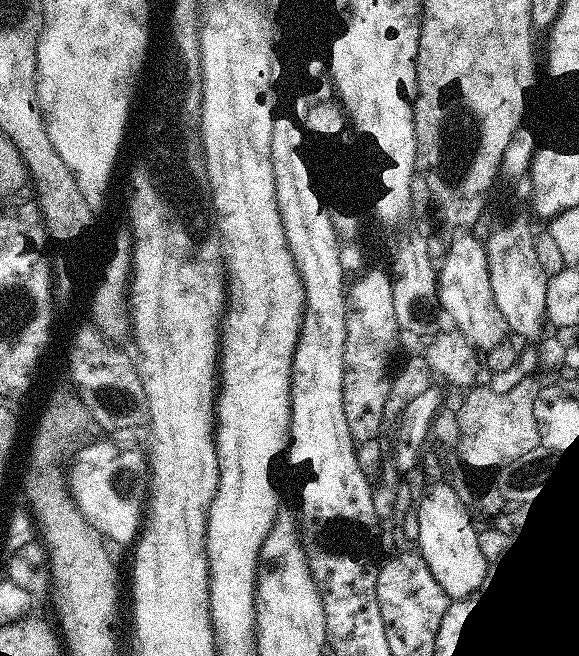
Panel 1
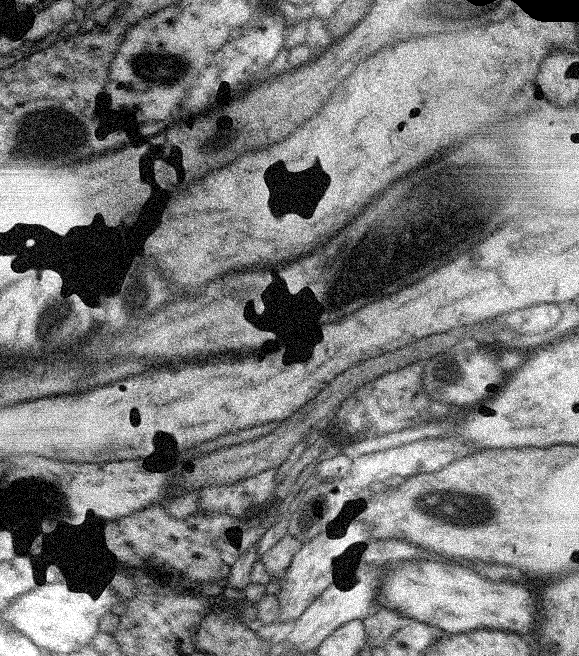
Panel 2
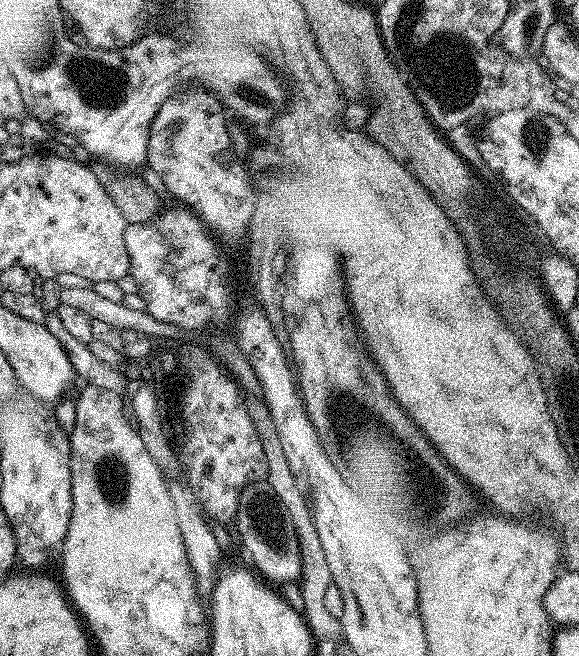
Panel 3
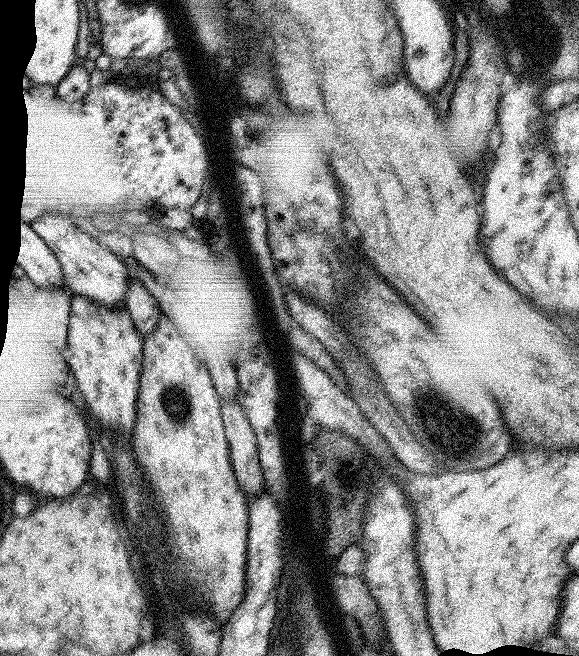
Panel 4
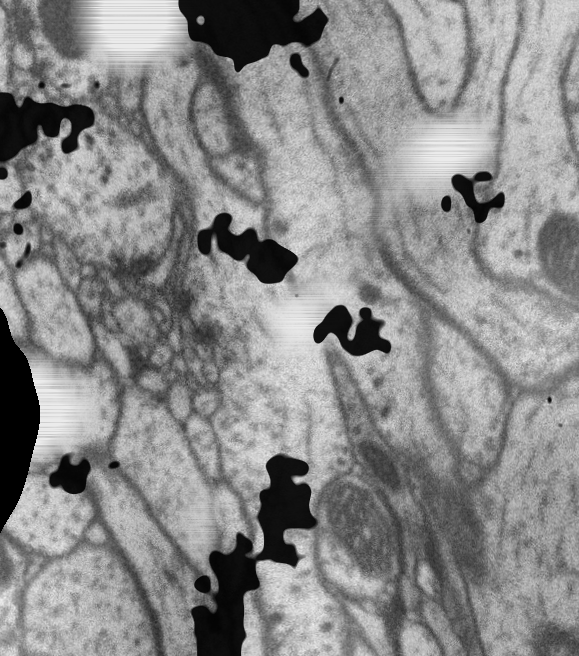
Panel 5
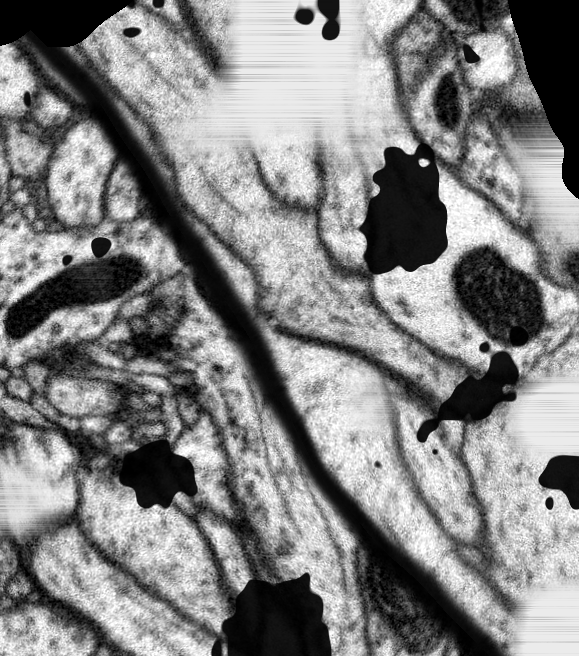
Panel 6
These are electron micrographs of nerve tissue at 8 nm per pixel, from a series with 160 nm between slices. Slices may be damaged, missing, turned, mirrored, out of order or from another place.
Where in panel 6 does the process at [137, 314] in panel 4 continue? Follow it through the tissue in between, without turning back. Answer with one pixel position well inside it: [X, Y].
[12, 409]

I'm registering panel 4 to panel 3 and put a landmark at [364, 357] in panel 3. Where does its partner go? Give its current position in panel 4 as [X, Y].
[419, 329]

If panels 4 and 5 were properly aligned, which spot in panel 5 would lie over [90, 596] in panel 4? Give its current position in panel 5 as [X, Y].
[110, 638]

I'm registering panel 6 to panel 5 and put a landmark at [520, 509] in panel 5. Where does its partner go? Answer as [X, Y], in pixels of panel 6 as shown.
[502, 556]

